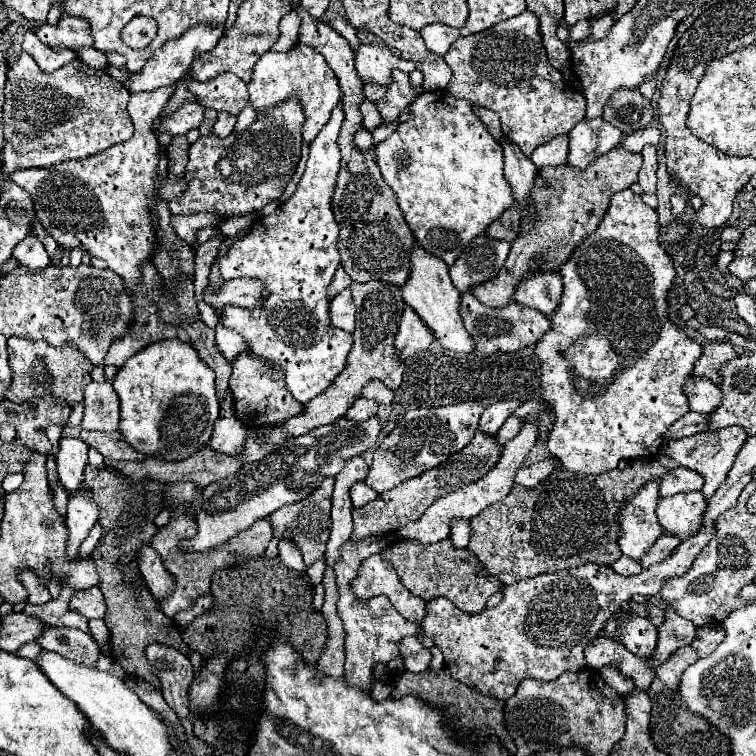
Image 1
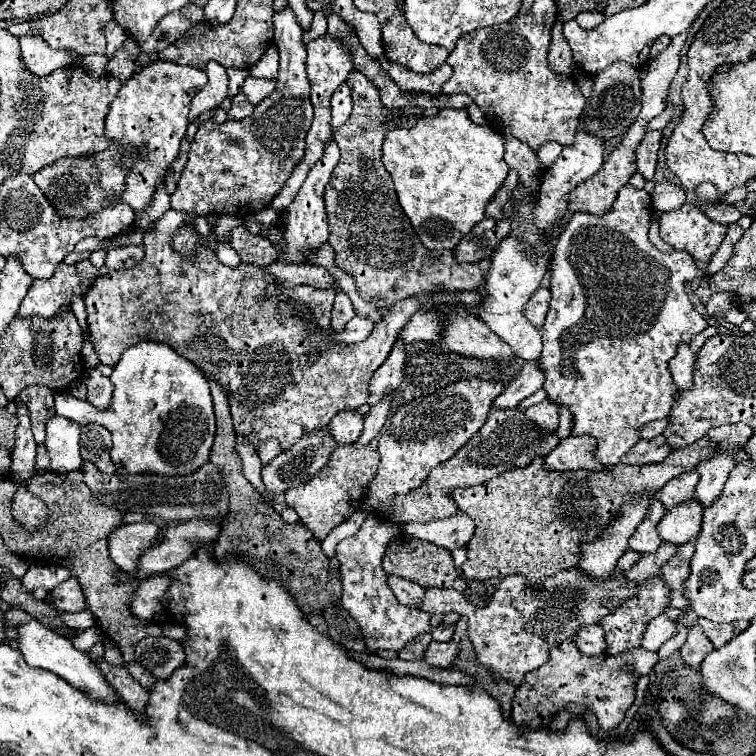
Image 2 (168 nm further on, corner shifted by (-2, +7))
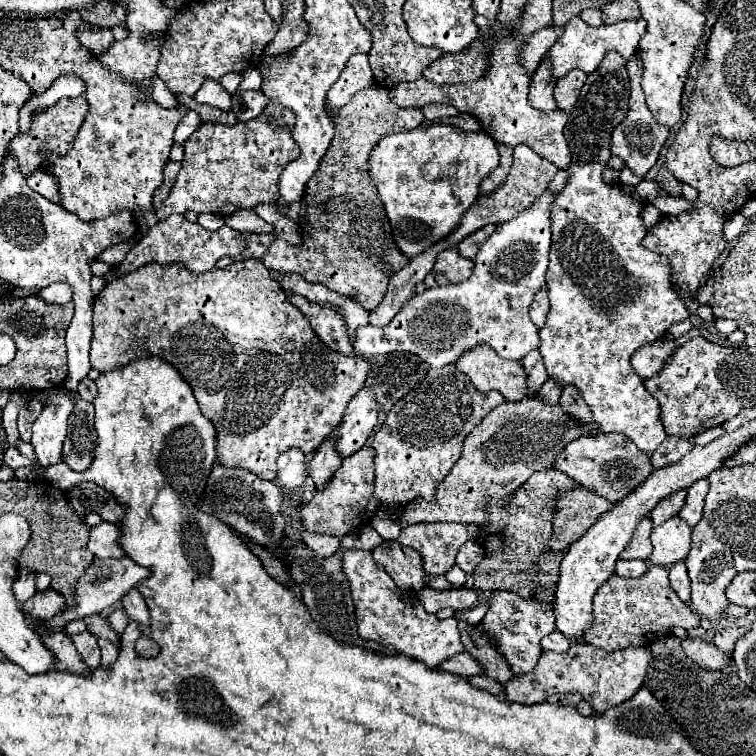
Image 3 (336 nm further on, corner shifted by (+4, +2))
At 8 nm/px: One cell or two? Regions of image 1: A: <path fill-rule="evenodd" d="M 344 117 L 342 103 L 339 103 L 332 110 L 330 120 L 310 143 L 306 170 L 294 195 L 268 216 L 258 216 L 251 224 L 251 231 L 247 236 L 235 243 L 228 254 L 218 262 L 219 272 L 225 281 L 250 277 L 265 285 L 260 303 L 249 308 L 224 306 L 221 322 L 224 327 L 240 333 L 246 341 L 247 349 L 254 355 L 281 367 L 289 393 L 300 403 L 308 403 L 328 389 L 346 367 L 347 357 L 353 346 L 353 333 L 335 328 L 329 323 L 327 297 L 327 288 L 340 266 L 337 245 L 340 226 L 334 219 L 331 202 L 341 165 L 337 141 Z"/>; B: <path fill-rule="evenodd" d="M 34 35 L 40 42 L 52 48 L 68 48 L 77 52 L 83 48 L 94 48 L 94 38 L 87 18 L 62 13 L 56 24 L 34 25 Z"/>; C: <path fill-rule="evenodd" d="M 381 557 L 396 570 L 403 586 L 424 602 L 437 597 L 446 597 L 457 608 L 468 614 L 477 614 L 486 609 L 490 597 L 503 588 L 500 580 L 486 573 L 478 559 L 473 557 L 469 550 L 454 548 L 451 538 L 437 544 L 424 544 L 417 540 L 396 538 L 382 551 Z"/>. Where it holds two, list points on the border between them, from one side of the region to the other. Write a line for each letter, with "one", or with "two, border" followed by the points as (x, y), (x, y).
A: one
B: one
C: one

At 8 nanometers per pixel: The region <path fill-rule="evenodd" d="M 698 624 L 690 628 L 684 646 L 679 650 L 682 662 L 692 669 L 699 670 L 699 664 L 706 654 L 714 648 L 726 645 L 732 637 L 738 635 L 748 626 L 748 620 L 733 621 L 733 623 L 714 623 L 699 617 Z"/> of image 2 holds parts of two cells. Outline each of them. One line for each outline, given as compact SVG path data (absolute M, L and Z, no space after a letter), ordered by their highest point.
M699 617L698 624L702 627L704 634L707 635L708 639L715 648L722 647L726 645L727 641L730 641L732 637L738 635L742 630L746 629L748 626L748 620L733 621L733 623L714 623L714 621L709 621L708 619L703 619Z
M694 625L688 632L688 638L684 646L679 650L682 662L692 669L699 670L699 664L703 661L706 654L713 651L710 639L704 634L700 625Z

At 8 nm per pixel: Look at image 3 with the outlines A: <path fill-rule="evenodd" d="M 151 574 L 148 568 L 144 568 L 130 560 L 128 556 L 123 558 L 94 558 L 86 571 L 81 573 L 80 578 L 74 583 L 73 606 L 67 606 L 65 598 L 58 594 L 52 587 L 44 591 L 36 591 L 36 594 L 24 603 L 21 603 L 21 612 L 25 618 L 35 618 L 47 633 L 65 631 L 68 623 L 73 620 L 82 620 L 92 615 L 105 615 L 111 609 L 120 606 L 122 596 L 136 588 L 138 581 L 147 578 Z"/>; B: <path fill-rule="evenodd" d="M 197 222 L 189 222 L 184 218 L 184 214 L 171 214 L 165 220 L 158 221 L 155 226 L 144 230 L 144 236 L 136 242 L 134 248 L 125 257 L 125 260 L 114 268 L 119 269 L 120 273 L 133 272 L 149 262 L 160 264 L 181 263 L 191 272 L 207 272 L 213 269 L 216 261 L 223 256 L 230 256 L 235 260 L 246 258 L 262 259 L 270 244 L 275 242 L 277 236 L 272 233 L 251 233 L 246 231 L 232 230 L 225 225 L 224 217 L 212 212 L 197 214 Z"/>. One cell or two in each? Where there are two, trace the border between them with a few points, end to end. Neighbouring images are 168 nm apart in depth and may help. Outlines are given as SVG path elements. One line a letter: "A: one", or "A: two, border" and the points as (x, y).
A: two, border (67, 607), (53, 614), (39, 622)
B: two, border (198, 223), (210, 230), (218, 229), (225, 225)

